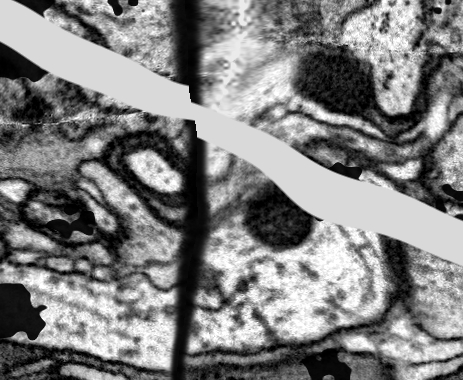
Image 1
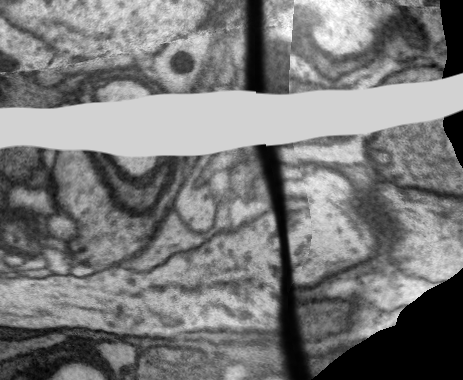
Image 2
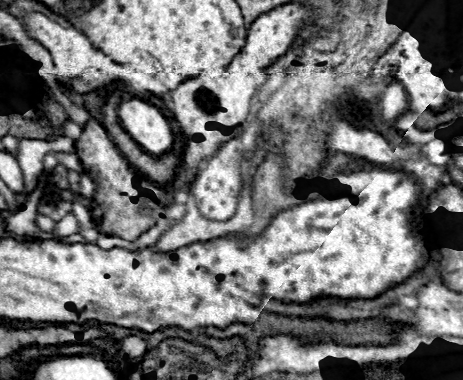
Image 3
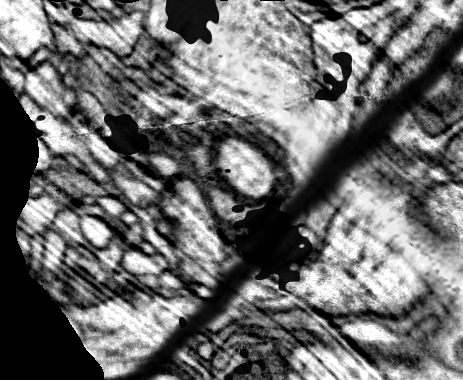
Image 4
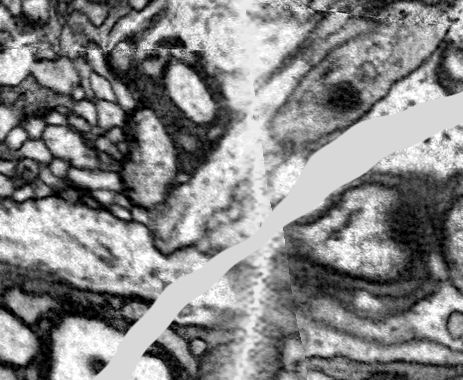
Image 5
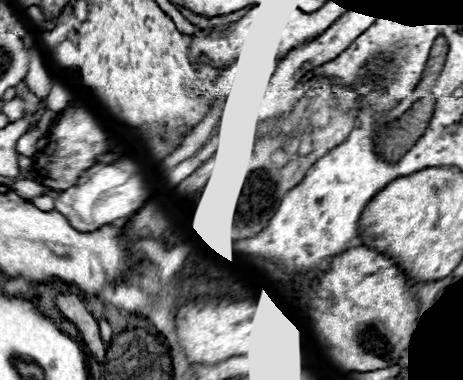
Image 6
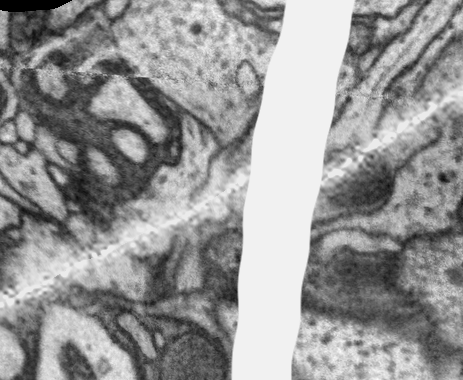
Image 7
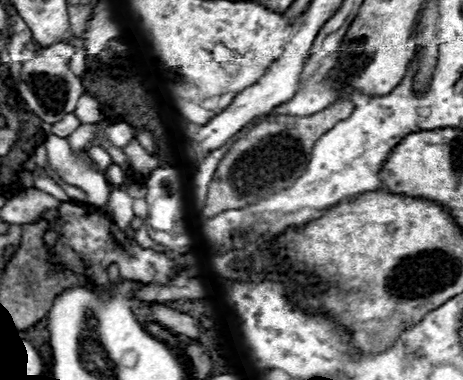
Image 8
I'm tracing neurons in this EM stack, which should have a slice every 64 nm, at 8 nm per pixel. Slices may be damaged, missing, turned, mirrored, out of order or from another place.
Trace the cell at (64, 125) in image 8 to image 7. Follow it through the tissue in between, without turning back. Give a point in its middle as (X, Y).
(8, 134)

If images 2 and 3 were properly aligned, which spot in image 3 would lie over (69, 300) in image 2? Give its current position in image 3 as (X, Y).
(82, 282)

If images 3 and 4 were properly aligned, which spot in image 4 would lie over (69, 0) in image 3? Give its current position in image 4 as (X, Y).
(138, 50)

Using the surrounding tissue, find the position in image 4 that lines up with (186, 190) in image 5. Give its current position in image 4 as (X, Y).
(229, 258)

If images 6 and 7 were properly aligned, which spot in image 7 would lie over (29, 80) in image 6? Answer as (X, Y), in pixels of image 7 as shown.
(21, 108)

